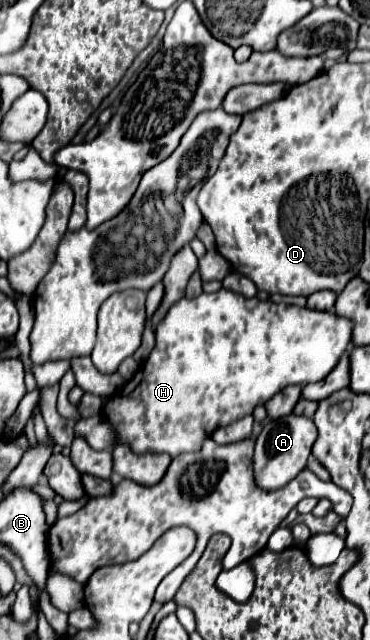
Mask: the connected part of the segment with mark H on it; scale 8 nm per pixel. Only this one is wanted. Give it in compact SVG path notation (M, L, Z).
M221 288L219 292L213 292L213 294L201 294L195 300L183 298L183 300L179 300L179 304L175 304L175 308L171 308L171 312L167 312L167 320L163 320L163 324L159 324L159 328L155 332L157 344L155 344L153 352L149 354L149 358L145 360L145 364L135 372L135 382L131 378L119 390L119 394L115 394L113 398L109 398L105 402L105 414L107 414L109 422L115 426L115 430L123 434L123 436L119 436L119 442L131 444L133 452L139 452L139 454L143 454L143 452L167 452L173 458L179 456L181 452L195 452L195 450L199 450L199 444L203 444L203 440L213 434L215 428L227 426L229 422L251 414L257 404L265 404L281 388L285 388L289 384L305 386L309 382L321 382L337 366L339 358L349 350L351 336L353 336L353 322L349 318L335 316L335 312L319 312L319 310L299 308L295 304L275 304L271 300L261 302L259 298L245 298L245 296L231 292L231 290L225 290L225 288Z

